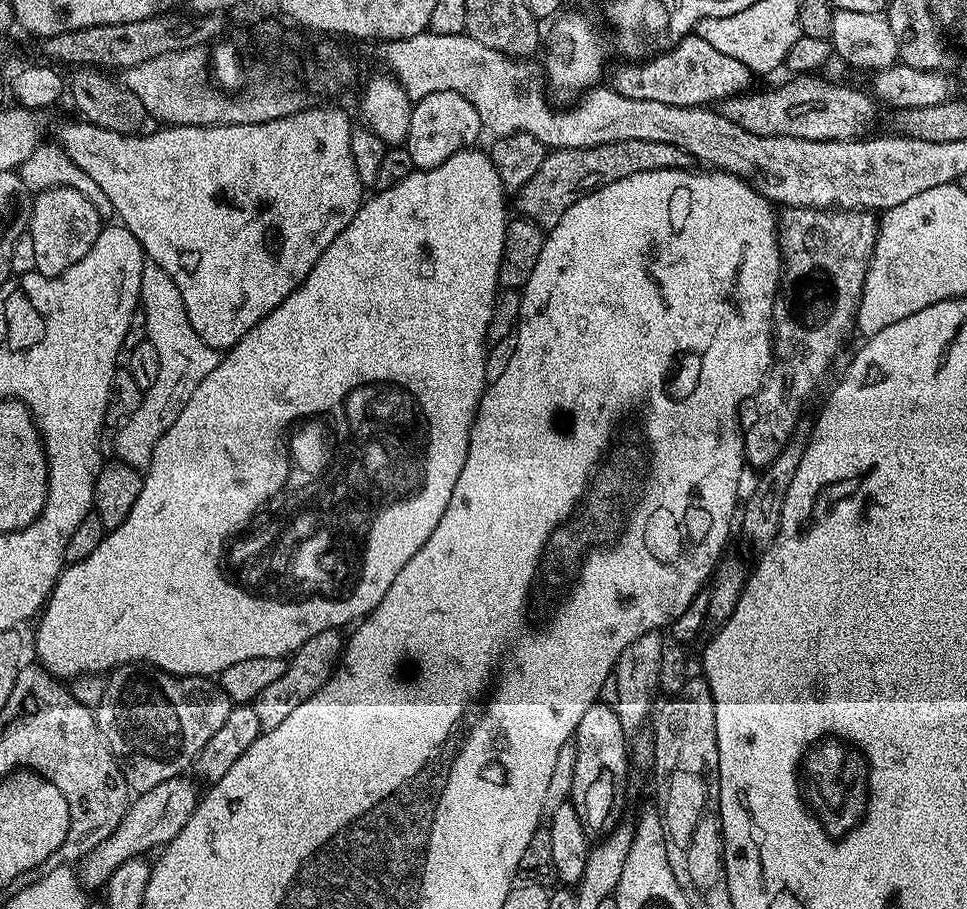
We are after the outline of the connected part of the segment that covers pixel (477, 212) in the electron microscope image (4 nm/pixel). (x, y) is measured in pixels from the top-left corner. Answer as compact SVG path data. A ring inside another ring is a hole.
M465 150L454 154L450 158L446 158L446 162L442 162L442 166L437 168L414 170L402 182L377 191L375 193L377 196L373 200L372 197L365 199L358 214L354 214L350 226L346 226L346 230L342 230L342 234L338 234L338 238L334 238L334 242L330 242L330 246L326 246L326 250L322 250L322 258L318 258L318 262L314 262L314 270L310 270L310 274L306 274L303 282L278 307L270 310L270 314L266 314L266 318L262 318L262 322L258 322L252 327L233 348L227 349L221 355L218 366L214 366L214 370L210 370L210 374L206 374L206 378L202 378L202 382L198 382L198 390L194 390L194 394L190 394L190 402L186 402L186 406L182 406L182 414L178 414L178 418L174 418L174 426L170 426L170 430L166 430L166 434L162 434L162 438L158 438L158 446L154 446L154 454L143 473L142 490L134 502L134 510L130 510L130 514L126 514L126 522L122 522L122 526L111 529L98 546L98 550L94 550L94 554L90 554L90 558L77 564L68 564L61 572L60 577L56 579L48 603L44 605L38 616L40 625L36 628L36 656L40 659L37 660L39 667L45 668L51 676L55 676L61 682L72 682L79 677L93 674L108 674L123 664L151 666L159 668L161 672L169 672L172 676L212 678L224 672L226 666L234 666L234 662L246 662L246 658L291 657L292 653L297 652L310 638L314 638L314 634L322 634L331 628L343 629L343 624L355 625L363 620L369 612L372 612L374 606L378 606L378 602L382 602L386 590L390 590L390 582L394 582L394 578L398 578L398 570L402 570L402 566L406 566L406 562L410 562L410 558L414 558L414 554L418 554L418 550L422 550L422 546L426 546L430 534L434 534L434 526L438 526L438 522L442 522L442 514L446 514L450 494L454 494L454 486L458 483L458 474L462 474L462 466L466 463L466 450L470 446L470 430L476 417L476 408L480 404L480 397L483 396L486 387L484 379L486 341L488 327L492 321L492 311L498 295L500 262L504 253L504 239L506 238L510 213L508 213L507 206L504 205L504 199L506 199L504 183L500 181L498 170L492 164L491 155L487 151L472 151L476 150ZM308 528L312 528L312 580L308 580L308 572L304 572L304 568L308 568L308 560L304 560L304 564L300 564L300 560L296 560L296 556L308 556L308 544L304 544L304 540L296 540L296 536L300 536L300 532L308 532ZM232 532L240 532L240 548L236 548L236 540L228 540L228 536L232 536ZM272 540L276 540L276 544L280 544L280 548L284 548L284 540L288 540L288 572L280 572L280 608L256 608L256 600L260 600L260 596L256 596L256 592L248 592L248 588L260 588L260 584L244 584L244 580L236 580L236 576L228 576L228 568L224 568L224 556L232 556L232 548L236 548L236 556L244 556L244 552L248 552L248 556L252 556L252 552L260 552L260 548L268 548L268 544L272 544Z

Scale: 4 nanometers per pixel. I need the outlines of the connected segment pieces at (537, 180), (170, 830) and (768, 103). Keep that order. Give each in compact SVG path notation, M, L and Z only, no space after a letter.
M627 140L626 142L610 142L602 146L589 148L557 148L545 155L542 166L515 193L516 208L521 217L532 220L545 230L552 228L574 202L590 194L595 188L606 186L610 182L622 182L622 178L630 178L630 174L642 174L650 170L670 170L671 168L693 167L694 161L687 152L678 146L670 146L670 142L642 142Z
M181 774L154 786L154 790L146 790L139 793L131 801L126 814L122 818L120 825L106 838L106 842L99 844L89 856L84 857L82 867L84 867L84 876L88 879L87 887L89 889L103 889L112 874L128 859L143 857L151 848L159 849L161 846L170 843L190 822L190 814L194 814L198 791L196 792L197 781L195 779L187 780L187 775Z
M800 74L765 92L750 90L729 96L719 101L718 111L730 122L759 136L793 136L803 140L858 140L867 137L873 131L877 101L867 91L859 92L856 88L818 78L814 74Z

